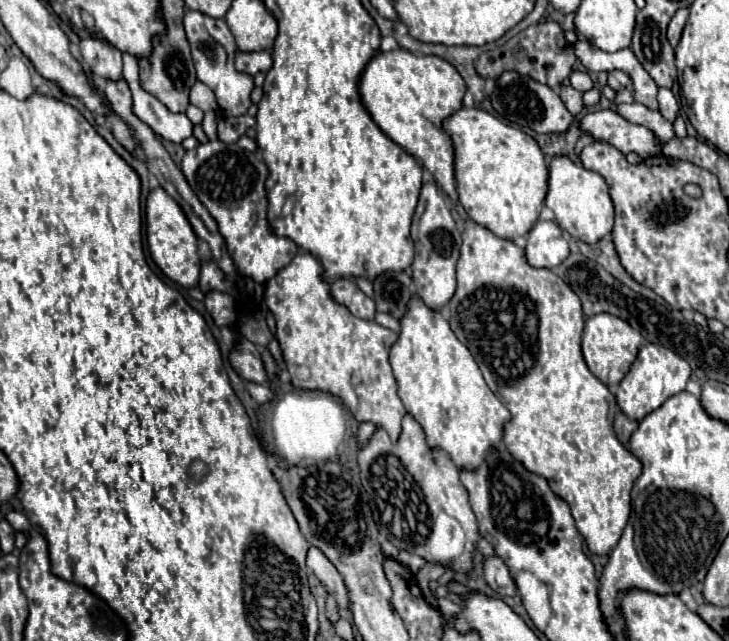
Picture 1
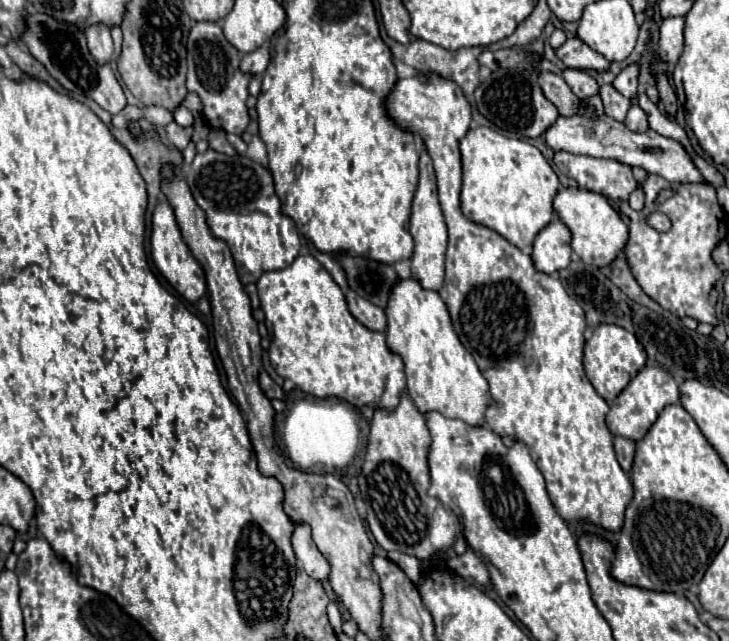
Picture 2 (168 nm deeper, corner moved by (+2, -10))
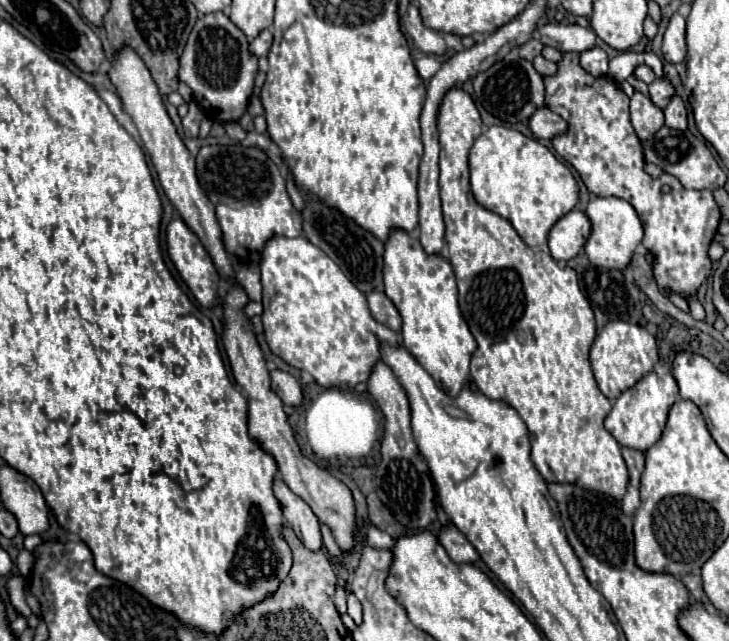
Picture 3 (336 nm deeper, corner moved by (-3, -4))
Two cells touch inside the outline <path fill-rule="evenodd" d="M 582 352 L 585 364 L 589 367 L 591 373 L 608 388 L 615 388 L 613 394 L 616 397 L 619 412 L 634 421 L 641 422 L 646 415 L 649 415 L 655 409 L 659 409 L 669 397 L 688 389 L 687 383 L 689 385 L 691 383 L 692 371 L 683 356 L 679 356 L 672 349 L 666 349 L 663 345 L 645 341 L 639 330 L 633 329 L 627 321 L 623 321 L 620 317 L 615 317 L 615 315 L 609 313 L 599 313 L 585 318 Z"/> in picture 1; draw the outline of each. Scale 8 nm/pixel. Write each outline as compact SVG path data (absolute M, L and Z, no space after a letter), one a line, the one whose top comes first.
M599 313L584 320L584 333L582 334L582 352L585 364L591 373L613 389L618 386L629 372L632 363L639 354L639 348L645 343L644 336L639 330L633 329L627 321L609 313Z
M645 341L639 348L639 354L629 372L613 391L619 412L641 422L646 415L659 409L669 397L688 389L687 383L691 383L691 373L690 365L683 356L679 356L672 349L666 349L663 345Z

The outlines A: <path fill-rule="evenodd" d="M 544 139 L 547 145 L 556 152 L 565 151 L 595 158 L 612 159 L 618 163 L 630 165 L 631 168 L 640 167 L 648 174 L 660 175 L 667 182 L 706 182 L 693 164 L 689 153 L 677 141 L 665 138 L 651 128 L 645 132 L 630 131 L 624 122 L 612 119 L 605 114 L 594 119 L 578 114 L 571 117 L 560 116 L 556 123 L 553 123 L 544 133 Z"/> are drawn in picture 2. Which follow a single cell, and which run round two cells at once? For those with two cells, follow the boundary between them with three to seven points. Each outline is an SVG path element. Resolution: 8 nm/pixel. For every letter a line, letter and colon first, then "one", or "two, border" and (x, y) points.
A: one

